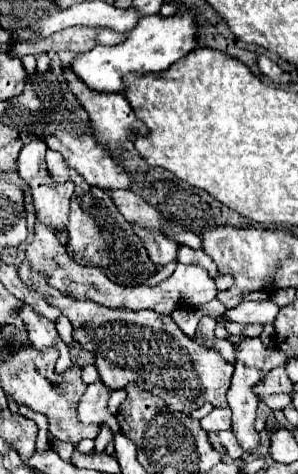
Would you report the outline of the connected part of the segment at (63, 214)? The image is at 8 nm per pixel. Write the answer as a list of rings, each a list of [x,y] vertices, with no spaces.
[[[33,141],[27,143],[17,159],[17,171],[19,175],[27,181],[27,185],[33,191],[33,201],[35,201],[35,211],[37,211],[37,219],[43,225],[49,225],[49,229],[55,233],[55,229],[67,229],[67,221],[69,221],[69,199],[73,195],[73,183],[57,183],[51,179],[47,165],[45,165],[45,151],[47,145],[41,141]]]

